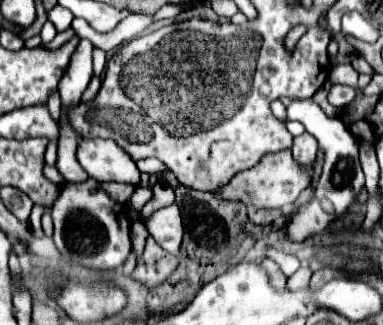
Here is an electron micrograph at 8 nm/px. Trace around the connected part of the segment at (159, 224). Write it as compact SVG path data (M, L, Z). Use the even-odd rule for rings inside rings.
M173 203L173 205L167 205L167 207L161 207L157 209L153 215L149 215L147 219L141 217L139 211L133 211L131 213L133 219L141 219L151 237L165 249L169 251L171 255L177 255L179 253L179 247L181 247L181 241L183 241L183 219L181 219L181 211L179 207Z

